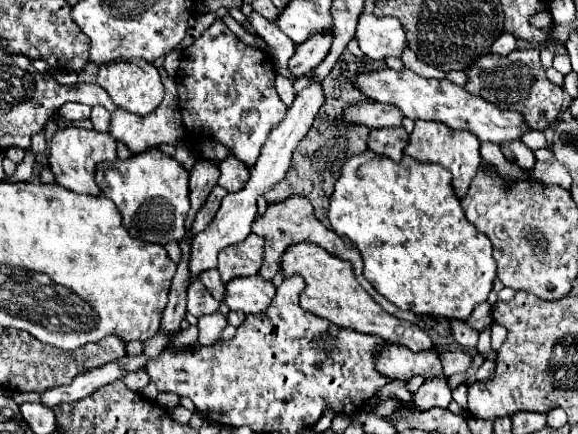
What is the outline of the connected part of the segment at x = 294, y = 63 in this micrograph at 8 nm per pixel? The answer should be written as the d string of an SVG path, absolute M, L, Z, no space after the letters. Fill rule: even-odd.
M314 33L310 41L296 45L296 53L288 63L288 69L294 73L294 77L310 73L310 69L322 63L322 59L328 55L330 45L332 45L332 33Z

